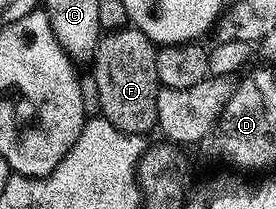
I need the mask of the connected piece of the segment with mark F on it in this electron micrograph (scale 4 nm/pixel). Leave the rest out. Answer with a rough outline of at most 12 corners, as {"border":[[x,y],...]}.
{"border":[[132,24],[94,50],[101,117],[157,127],[156,43]]}

